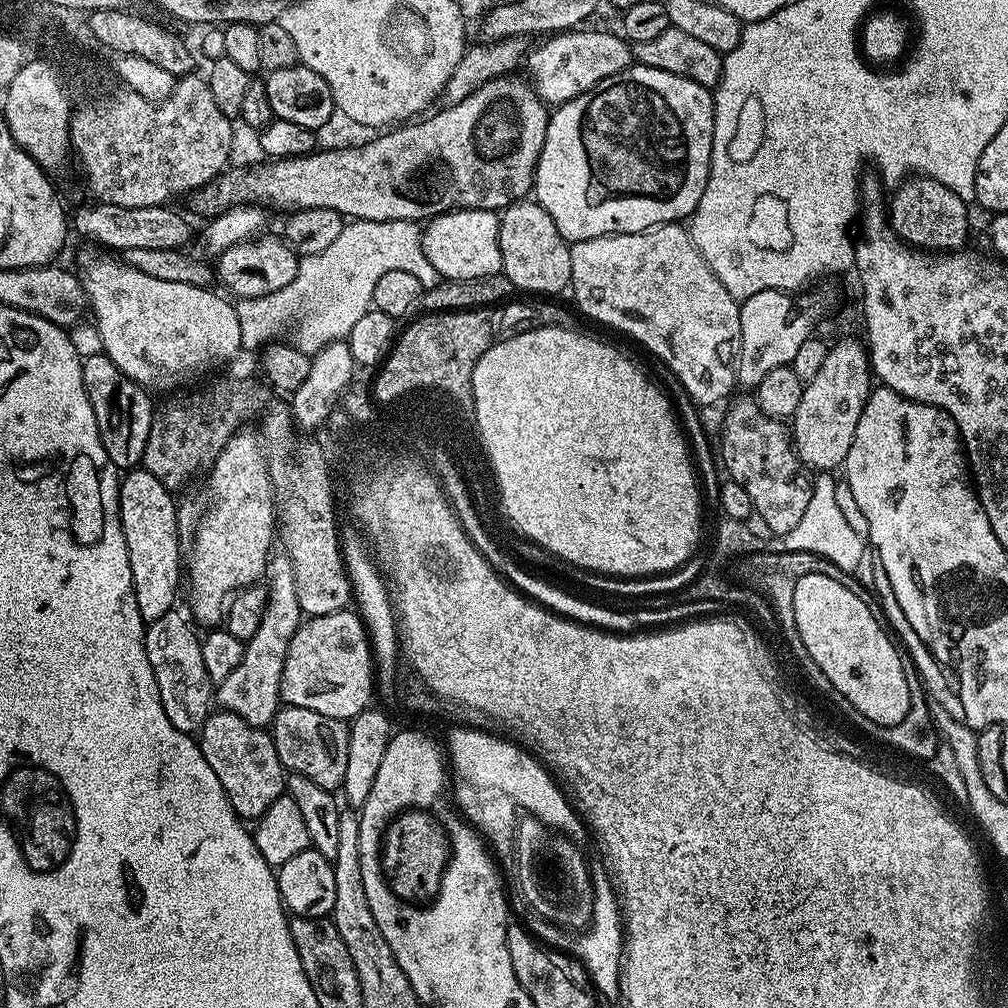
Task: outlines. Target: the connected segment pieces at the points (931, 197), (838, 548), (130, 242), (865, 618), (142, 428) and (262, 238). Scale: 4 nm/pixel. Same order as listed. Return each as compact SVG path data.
M919 174L905 179L895 191L896 190L896 194L893 198L891 195L890 198L890 223L892 229L904 243L912 248L918 248L922 252L931 252L933 254L959 252L967 245L964 243L968 240L969 201L958 198L958 194L954 194L954 190L942 186L942 182L938 182L929 176L921 176Z
M820 474L813 479L806 514L802 514L802 522L797 522L794 530L790 530L782 538L782 548L783 551L809 551L810 554L828 559L841 570L856 574L866 564L866 540L859 537L842 516L835 493L837 481L837 477L832 474Z
M95 203L82 207L71 215L70 224L78 235L94 240L108 248L123 252L126 249L179 249L190 236L187 222L171 207L120 207Z
M818 572L799 579L794 588L793 606L798 634L818 670L866 718L883 728L898 726L910 710L905 657L897 641L886 631L881 617L871 613L871 604L842 586L841 582Z
M103 354L83 357L82 378L90 406L94 406L94 418L98 422L100 441L106 446L110 462L118 470L131 470L143 461L146 438L150 438L150 426L154 415L153 397L141 384L135 384L110 358Z
M261 234L250 240L243 240L221 252L214 260L214 272L224 283L223 291L241 300L262 298L266 294L274 294L274 290L282 290L282 286L290 286L300 269L301 257L287 240L279 235Z

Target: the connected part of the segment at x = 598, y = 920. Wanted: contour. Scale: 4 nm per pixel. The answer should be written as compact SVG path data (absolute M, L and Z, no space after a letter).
M605 878L605 880L597 879L595 881L594 895L596 897L594 909L596 928L589 927L587 930L580 930L573 934L569 929L561 928L560 925L550 922L545 916L535 914L529 915L526 927L541 944L549 949L555 950L557 953L569 952L588 971L588 976L592 979L593 984L591 987L597 993L600 991L606 999L616 1002L620 1000L620 965L624 954L624 929L618 892L613 881Z

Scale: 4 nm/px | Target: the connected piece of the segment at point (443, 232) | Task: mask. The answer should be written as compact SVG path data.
M486 208L445 210L423 225L426 258L430 258L434 270L446 280L493 276L503 266L499 248L500 221L501 217L495 211Z

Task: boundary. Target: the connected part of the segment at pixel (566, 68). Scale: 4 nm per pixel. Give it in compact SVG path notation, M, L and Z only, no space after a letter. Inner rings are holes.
M567 30L549 35L537 43L541 43L537 48L535 45L527 53L527 79L541 100L549 106L559 106L586 94L586 90L598 86L598 82L632 67L634 63L629 41L623 35L580 31L584 30Z

